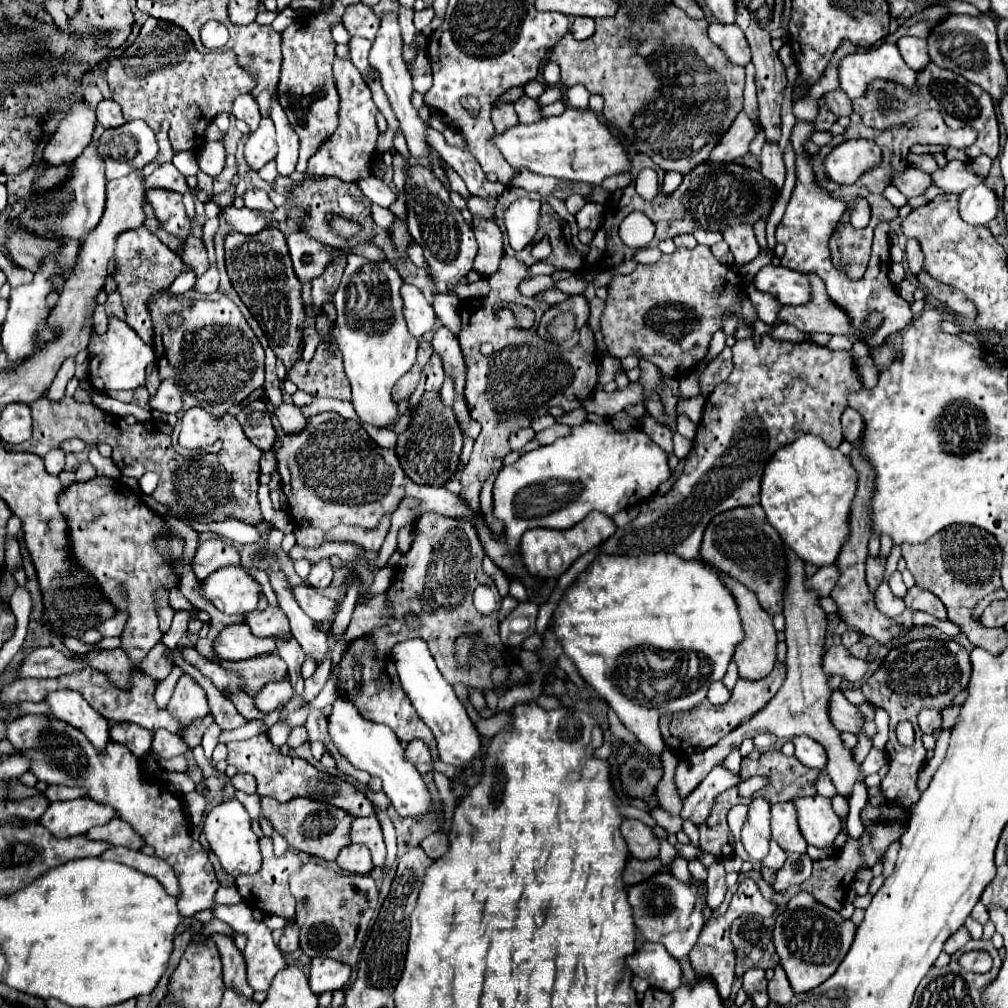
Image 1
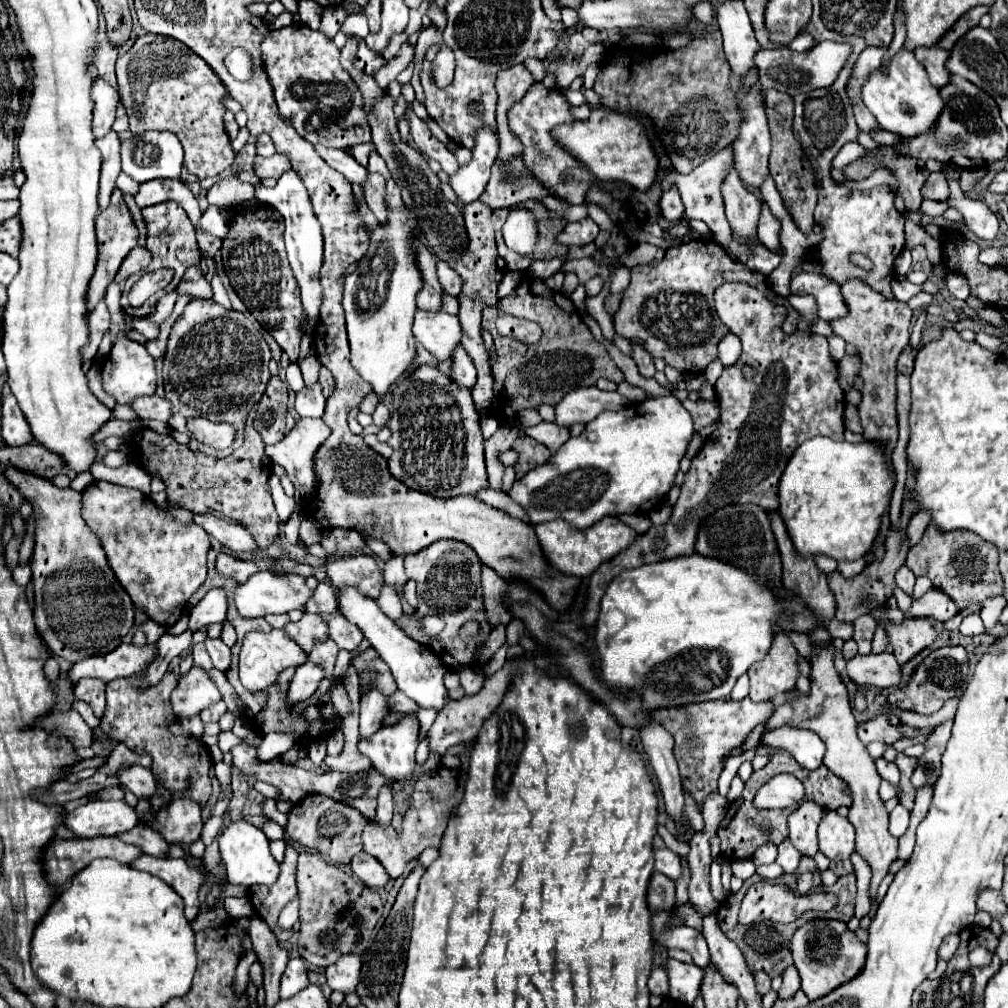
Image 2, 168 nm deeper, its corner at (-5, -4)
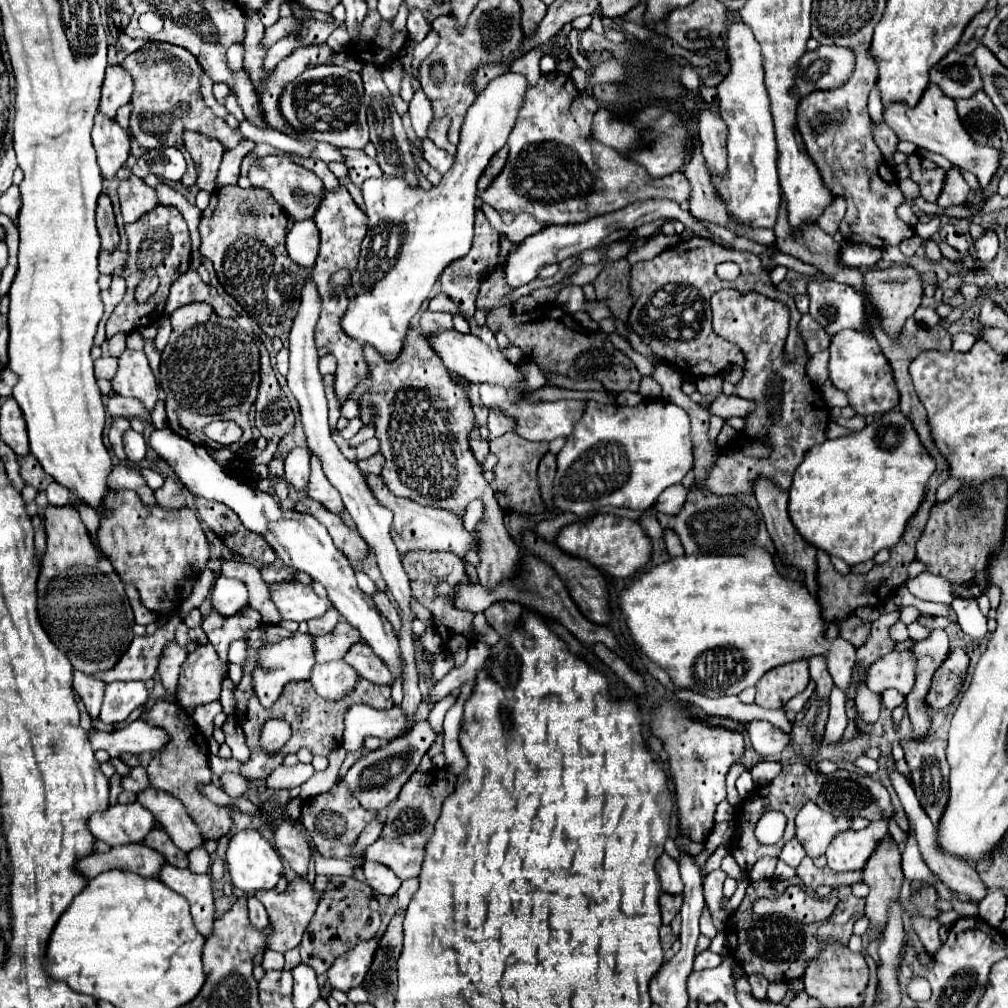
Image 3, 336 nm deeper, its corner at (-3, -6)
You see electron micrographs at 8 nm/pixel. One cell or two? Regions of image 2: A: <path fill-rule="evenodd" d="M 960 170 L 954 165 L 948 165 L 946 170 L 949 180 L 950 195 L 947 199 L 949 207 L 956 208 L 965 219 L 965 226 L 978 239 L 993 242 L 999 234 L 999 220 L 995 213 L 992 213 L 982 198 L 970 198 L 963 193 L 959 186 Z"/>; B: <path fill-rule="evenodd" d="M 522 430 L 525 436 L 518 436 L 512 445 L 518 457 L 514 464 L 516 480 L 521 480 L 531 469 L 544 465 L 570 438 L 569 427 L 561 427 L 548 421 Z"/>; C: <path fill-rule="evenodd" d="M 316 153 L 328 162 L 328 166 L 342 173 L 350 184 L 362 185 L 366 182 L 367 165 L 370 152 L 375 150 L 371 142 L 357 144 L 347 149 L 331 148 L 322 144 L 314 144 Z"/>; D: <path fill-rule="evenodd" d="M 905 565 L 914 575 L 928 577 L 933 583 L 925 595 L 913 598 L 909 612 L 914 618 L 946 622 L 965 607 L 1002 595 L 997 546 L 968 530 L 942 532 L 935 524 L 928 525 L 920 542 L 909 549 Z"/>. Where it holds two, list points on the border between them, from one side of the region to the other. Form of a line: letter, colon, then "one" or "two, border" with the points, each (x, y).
A: one
B: two, border (525, 436), (532, 436), (538, 440), (551, 455)
C: two, border (346, 149), (349, 154), (366, 167)
D: two, border (933, 588), (939, 588), (960, 609)

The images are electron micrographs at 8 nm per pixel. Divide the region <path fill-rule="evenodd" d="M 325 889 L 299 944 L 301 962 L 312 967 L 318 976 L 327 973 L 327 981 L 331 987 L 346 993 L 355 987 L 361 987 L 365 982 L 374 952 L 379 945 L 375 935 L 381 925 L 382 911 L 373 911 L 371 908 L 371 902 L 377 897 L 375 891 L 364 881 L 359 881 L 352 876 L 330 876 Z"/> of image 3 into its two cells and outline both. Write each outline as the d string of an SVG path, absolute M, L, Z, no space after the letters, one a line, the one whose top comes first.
M330 876L325 889L299 944L301 962L312 967L318 976L327 973L337 957L356 947L358 943L375 938L382 914L380 910L372 910L371 902L377 896L364 881L352 876Z
M372 938L358 943L356 947L337 957L327 971L327 981L331 987L344 993L361 987L378 945L379 940Z

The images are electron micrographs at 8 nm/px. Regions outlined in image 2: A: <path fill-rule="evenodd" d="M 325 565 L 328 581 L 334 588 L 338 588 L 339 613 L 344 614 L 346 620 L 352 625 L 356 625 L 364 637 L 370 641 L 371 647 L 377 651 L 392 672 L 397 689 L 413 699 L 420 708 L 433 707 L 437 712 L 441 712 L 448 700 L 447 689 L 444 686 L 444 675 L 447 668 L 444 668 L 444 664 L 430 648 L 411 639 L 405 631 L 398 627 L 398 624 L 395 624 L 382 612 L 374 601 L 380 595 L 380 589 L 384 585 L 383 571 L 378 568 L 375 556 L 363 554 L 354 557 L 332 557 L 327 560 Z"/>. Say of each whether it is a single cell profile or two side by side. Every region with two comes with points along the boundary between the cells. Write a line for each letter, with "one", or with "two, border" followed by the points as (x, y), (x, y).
A: two, border (338, 588), (343, 585), (355, 586), (363, 594), (373, 599)

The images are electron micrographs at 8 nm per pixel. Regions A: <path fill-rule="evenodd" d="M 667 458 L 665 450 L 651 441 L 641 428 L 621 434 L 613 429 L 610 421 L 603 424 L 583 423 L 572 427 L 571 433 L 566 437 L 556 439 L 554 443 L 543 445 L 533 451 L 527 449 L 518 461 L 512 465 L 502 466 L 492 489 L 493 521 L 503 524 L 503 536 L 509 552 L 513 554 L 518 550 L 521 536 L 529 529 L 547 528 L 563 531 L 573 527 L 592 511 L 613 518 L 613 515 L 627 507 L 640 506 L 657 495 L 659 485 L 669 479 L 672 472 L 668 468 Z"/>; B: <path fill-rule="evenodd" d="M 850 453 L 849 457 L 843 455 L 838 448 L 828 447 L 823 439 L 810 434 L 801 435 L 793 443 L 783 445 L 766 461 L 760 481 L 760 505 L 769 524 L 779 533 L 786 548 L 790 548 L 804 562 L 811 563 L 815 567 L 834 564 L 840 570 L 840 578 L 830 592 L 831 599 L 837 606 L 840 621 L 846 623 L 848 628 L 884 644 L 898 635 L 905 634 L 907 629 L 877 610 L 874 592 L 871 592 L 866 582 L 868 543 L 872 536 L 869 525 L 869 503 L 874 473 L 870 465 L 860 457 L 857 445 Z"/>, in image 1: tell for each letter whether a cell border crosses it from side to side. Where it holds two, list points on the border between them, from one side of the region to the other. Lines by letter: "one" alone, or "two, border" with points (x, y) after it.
A: one
B: two, border (849, 457), (851, 466), (856, 473), (857, 485), (848, 513), (848, 533), (834, 563)

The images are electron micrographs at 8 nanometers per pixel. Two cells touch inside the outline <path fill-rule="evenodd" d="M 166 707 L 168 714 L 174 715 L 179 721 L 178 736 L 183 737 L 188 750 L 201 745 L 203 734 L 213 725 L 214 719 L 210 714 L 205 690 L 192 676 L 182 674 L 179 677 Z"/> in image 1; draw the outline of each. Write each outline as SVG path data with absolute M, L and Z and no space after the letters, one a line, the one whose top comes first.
M187 674L179 677L175 691L166 707L168 714L174 715L179 721L178 736L183 736L193 721L210 714L205 690L194 681L192 676Z
M207 714L206 717L193 721L192 725L186 729L183 733L184 743L187 744L188 750L193 750L197 745L201 745L201 739L203 739L203 734L209 729L210 725L213 725L214 719L211 714Z

